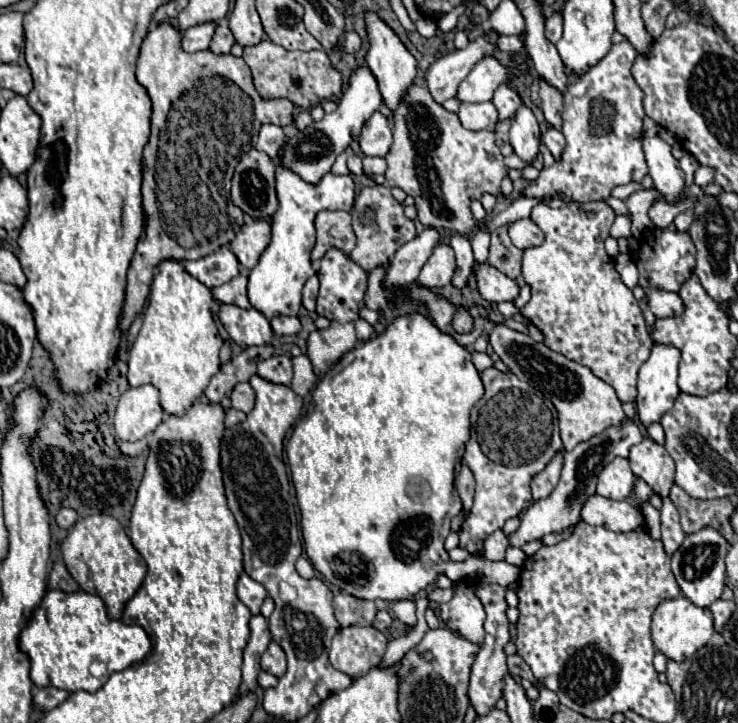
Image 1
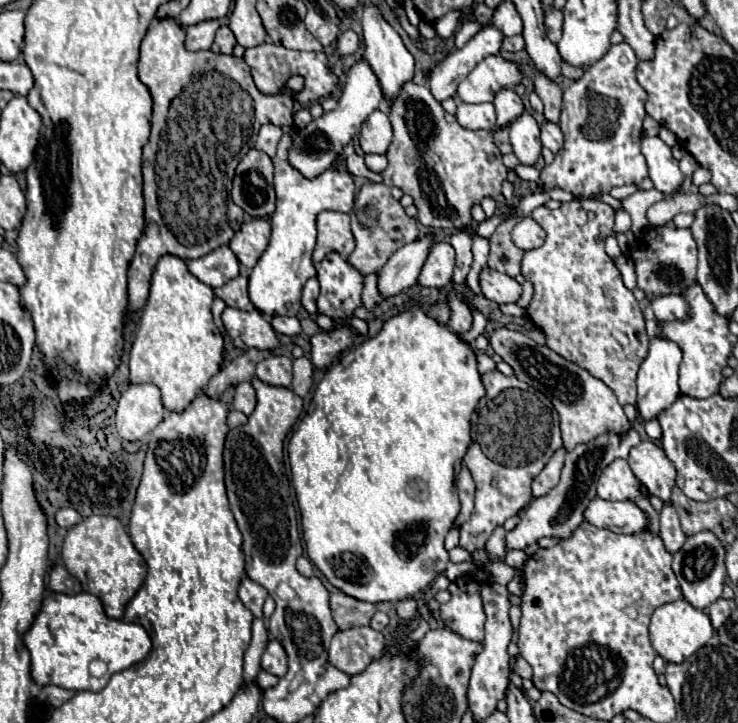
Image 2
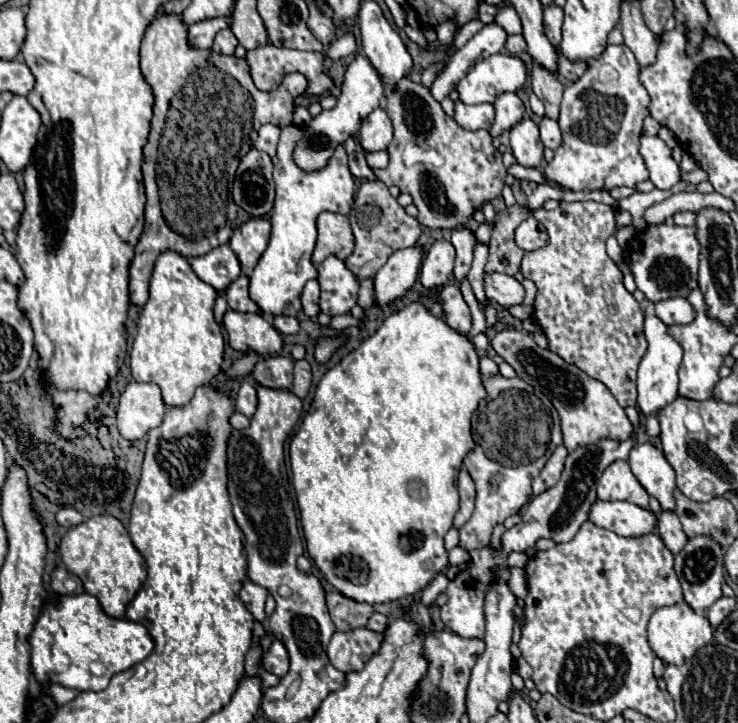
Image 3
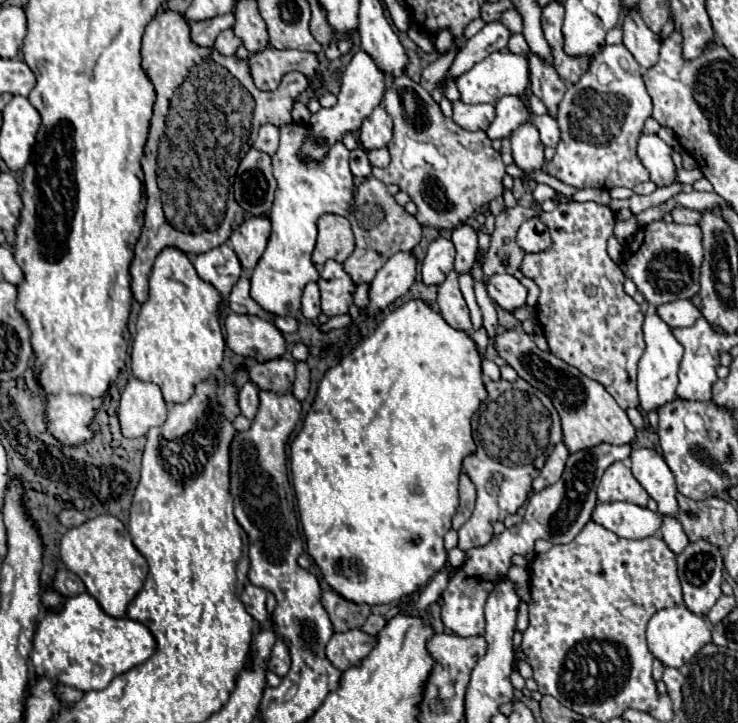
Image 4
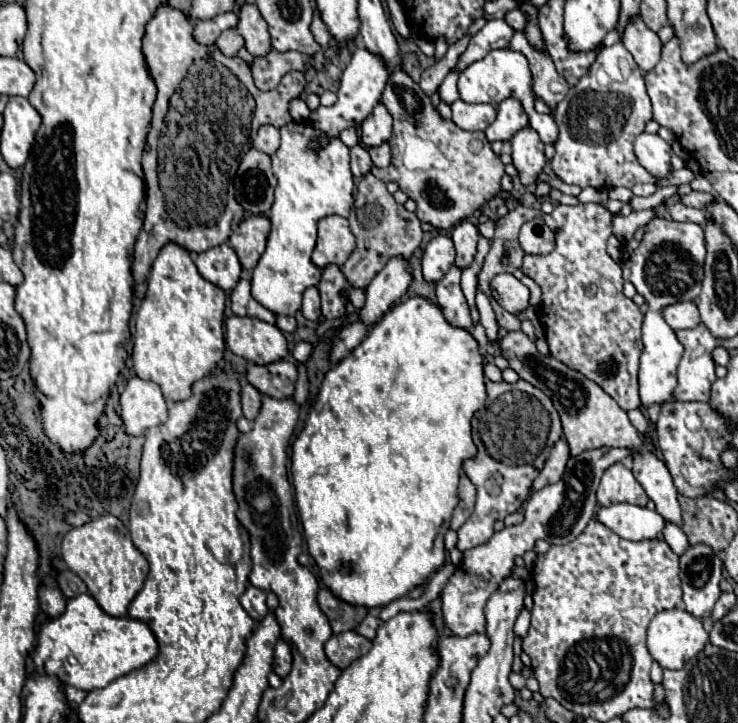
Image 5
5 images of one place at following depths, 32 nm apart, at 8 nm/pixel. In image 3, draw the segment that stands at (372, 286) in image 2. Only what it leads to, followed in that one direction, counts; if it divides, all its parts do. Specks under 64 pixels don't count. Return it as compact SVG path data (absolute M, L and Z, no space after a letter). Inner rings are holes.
M368 278L368 280L362 280L360 282L360 294L358 294L358 304L362 308L372 308L374 306L374 288L372 288L372 280L374 278Z

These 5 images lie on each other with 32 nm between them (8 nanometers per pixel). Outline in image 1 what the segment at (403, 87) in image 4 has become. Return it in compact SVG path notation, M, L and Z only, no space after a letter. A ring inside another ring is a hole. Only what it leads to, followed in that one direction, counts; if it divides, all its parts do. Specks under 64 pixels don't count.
M412 86L404 100L400 102L398 110L394 112L394 144L386 156L388 170L386 170L386 186L398 186L408 196L416 200L418 220L424 226L432 228L444 228L458 232L462 236L470 236L476 230L476 220L470 210L472 198L482 198L484 192L490 192L494 196L500 194L500 182L508 174L508 168L504 164L504 156L500 154L500 148L496 146L494 132L480 130L472 132L464 128L456 114L448 112L444 106L436 104L430 96L430 92L424 86Z

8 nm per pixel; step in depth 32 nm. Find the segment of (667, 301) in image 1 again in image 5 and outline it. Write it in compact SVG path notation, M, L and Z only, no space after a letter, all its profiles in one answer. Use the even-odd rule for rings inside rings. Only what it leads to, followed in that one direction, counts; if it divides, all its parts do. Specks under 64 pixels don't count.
M680 302L680 304L670 304L662 312L666 324L672 330L686 330L694 328L700 322L700 312L694 302Z

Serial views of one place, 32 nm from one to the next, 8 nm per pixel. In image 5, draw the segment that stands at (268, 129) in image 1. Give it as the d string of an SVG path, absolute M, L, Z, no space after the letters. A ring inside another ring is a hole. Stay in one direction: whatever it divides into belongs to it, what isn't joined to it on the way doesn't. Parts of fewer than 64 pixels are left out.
M270 124L260 126L258 136L254 140L254 148L272 156L278 150L278 146L280 146L280 132L278 132L278 128L272 128Z

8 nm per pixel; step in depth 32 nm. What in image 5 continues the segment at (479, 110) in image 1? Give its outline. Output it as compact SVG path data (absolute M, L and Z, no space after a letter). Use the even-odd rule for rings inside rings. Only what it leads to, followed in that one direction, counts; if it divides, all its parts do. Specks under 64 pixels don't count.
M456 100L452 104L452 120L462 130L486 130L496 118L496 108L492 104L466 104Z

